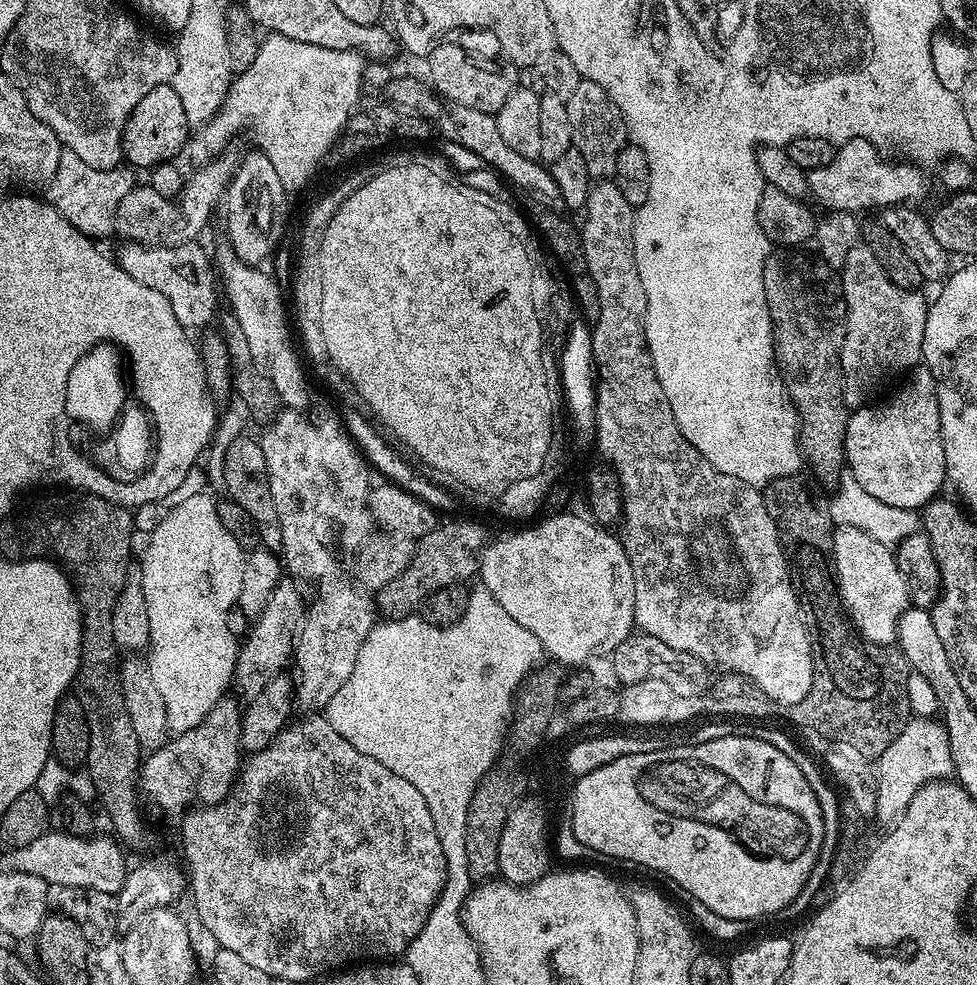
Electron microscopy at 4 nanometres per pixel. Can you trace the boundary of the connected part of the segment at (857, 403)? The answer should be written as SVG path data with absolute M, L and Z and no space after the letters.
M863 242L850 250L839 278L848 307L846 338L840 355L844 401L848 409L855 410L865 407L887 380L894 379L899 372L907 373L921 363L929 301L923 300L919 291L900 288L890 282L886 270L878 266L878 258L874 258Z

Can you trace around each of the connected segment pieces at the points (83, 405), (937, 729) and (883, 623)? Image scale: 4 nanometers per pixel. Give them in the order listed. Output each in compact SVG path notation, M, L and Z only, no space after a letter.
M96 344L75 363L74 369L67 379L66 408L71 421L82 422L90 428L111 429L123 413L128 388L126 378L122 376L121 353L111 344Z
M936 718L909 719L903 735L894 738L882 754L882 762L876 770L877 810L879 819L895 821L910 806L914 794L926 783L926 778L944 778L953 771L950 742L943 723Z
M841 524L831 533L830 556L831 559L836 559L834 583L839 591L845 613L852 622L852 627L869 644L891 645L897 639L896 627L899 625L899 618L910 607L906 580L902 578L902 572L898 570L893 549L887 544L870 538L870 534L866 534L854 526Z

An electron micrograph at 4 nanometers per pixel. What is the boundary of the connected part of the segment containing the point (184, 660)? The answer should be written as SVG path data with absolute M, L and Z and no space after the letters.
M204 491L195 494L186 502L179 503L174 509L165 511L159 517L157 528L147 537L148 545L144 548L144 561L139 561L138 564L138 567L142 570L142 590L146 594L146 618L150 618L150 642L146 649L146 665L154 676L154 683L158 686L159 693L162 694L166 708L166 722L168 723L169 733L172 734L189 732L197 728L210 714L212 707L227 693L224 691L227 690L228 684L230 688L236 674L238 640L237 637L230 634L228 617L237 607L240 598L246 552L245 549L238 546L238 542L234 542L234 534L230 534L230 530L226 530L226 526L222 526L222 518L218 518L218 510L216 509L217 503L217 497L214 498L207 491Z

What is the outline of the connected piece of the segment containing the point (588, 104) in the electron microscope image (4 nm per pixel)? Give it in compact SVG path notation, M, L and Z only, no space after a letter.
M581 79L577 88L567 97L568 117L572 131L572 147L586 158L586 170L590 170L593 178L612 178L616 175L618 154L629 143L628 127L624 125L618 106L598 86L598 82Z

